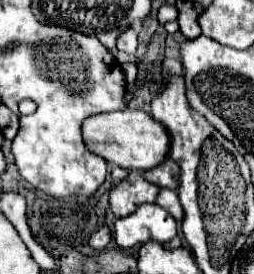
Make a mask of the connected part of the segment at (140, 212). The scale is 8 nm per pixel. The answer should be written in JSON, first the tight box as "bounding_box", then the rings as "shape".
{"bounding_box":[114,204,178,248],"shape":[[[142,204],[130,216],[118,218],[114,224],[114,238],[120,248],[140,246],[148,240],[170,242],[178,234],[178,224],[158,204]]]}

